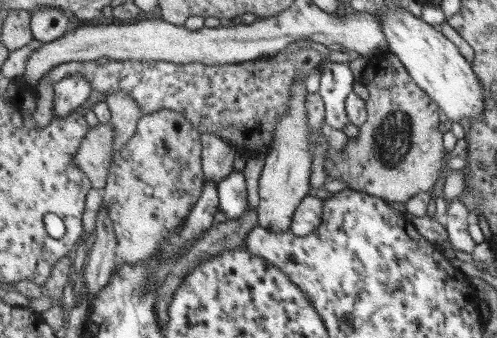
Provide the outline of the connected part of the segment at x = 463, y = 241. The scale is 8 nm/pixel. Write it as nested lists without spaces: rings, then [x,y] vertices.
[[[459,197],[446,202],[447,222],[445,223],[445,231],[448,235],[448,240],[455,250],[471,254],[475,245],[473,239],[467,230],[467,208]]]

